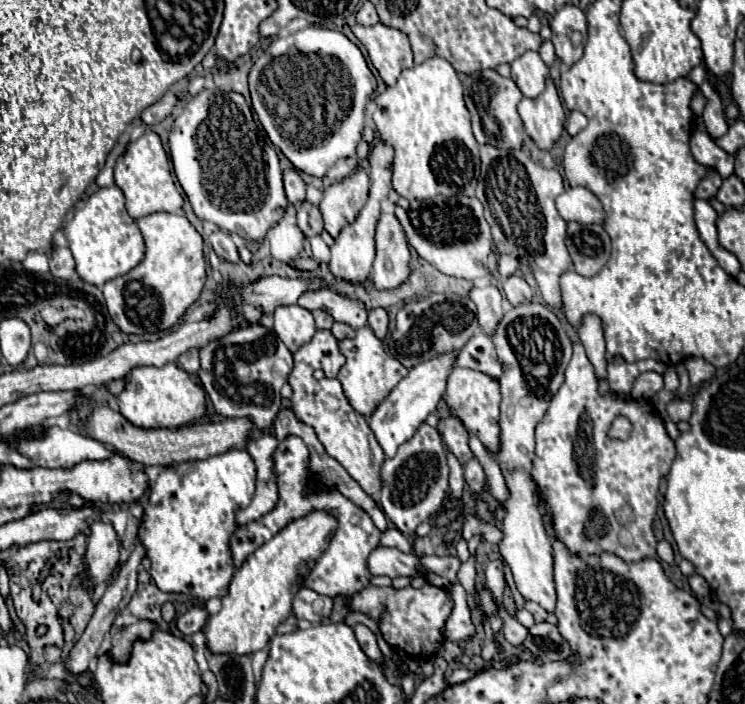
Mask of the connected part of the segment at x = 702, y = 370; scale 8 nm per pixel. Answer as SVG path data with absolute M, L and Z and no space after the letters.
M687 358L685 366L689 370L689 378L691 378L693 386L709 380L715 372L715 368L711 364L707 364L707 360L703 360L703 358Z

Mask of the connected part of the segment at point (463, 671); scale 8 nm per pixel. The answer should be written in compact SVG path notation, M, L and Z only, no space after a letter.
M463 667L455 670L450 677L448 677L449 685L460 684L465 682L477 674L477 669L469 669L468 667Z

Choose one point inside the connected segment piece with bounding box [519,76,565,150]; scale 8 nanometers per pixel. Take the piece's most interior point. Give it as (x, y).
(543, 117)

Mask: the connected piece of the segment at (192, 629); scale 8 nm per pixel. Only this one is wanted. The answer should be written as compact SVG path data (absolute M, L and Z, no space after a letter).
M193 606L183 616L177 618L177 628L181 628L183 634L195 634L199 632L207 622L207 608L205 606Z

